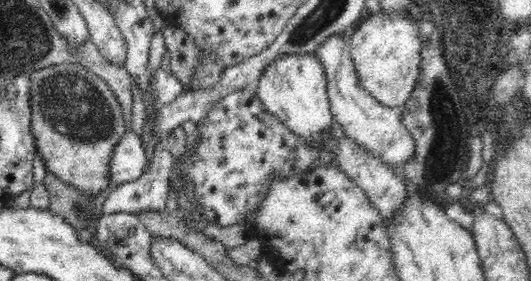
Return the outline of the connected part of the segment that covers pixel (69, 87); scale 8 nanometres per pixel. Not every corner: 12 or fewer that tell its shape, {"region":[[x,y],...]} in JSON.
{"region":[[77,63],[30,76],[46,169],[86,197],[112,186],[125,135],[106,81]]}

